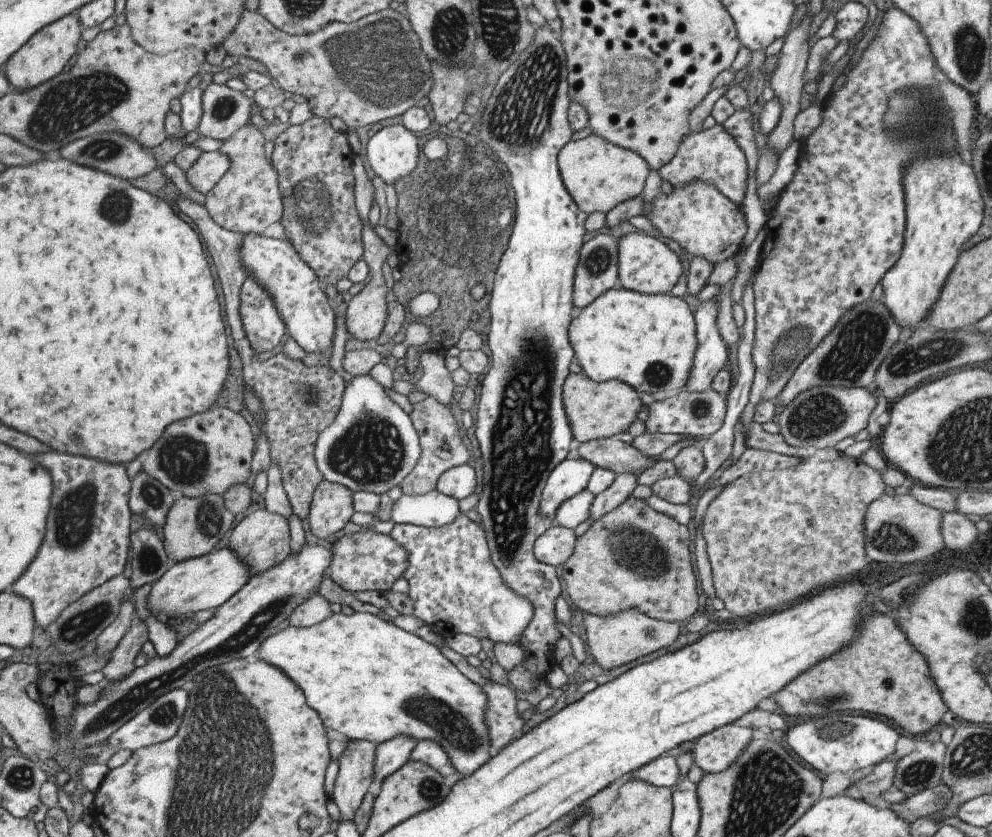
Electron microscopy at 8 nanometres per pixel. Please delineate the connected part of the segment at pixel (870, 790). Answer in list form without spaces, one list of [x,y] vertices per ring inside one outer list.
[[[889,760],[889,762],[881,761],[873,766],[871,773],[862,779],[851,782],[851,786],[855,787],[855,798],[859,800],[872,801],[881,803],[881,794],[886,789],[891,788],[891,780],[893,780],[893,772],[895,772],[895,762],[897,760]]]

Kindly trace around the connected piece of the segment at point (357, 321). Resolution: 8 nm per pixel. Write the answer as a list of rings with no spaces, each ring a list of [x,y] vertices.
[[[372,272],[371,280],[346,304],[344,323],[349,339],[376,340],[381,334],[387,316],[385,294],[387,286],[381,273]]]

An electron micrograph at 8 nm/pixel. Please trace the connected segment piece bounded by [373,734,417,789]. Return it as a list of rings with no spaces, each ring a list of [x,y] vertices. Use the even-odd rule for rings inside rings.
[[[395,736],[391,740],[385,740],[375,747],[375,762],[373,762],[373,778],[375,783],[373,787],[380,784],[383,778],[387,778],[389,774],[393,774],[400,766],[403,766],[411,754],[411,750],[415,748],[417,740],[409,738],[409,736]]]

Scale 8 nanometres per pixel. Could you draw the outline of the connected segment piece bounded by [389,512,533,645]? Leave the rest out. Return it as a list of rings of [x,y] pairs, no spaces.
[[[459,512],[447,526],[393,524],[389,536],[407,552],[403,578],[407,581],[407,594],[413,600],[415,618],[446,638],[466,634],[494,643],[519,644],[521,634],[533,616],[533,606],[500,579],[479,523]]]

